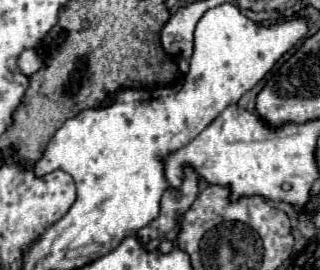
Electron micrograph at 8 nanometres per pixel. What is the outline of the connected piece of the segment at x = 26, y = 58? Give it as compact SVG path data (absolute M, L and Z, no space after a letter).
M23 51L21 55L19 55L19 59L17 59L17 67L21 69L21 73L23 75L33 75L39 67L41 67L41 61L37 59L37 55L35 55L35 51Z

